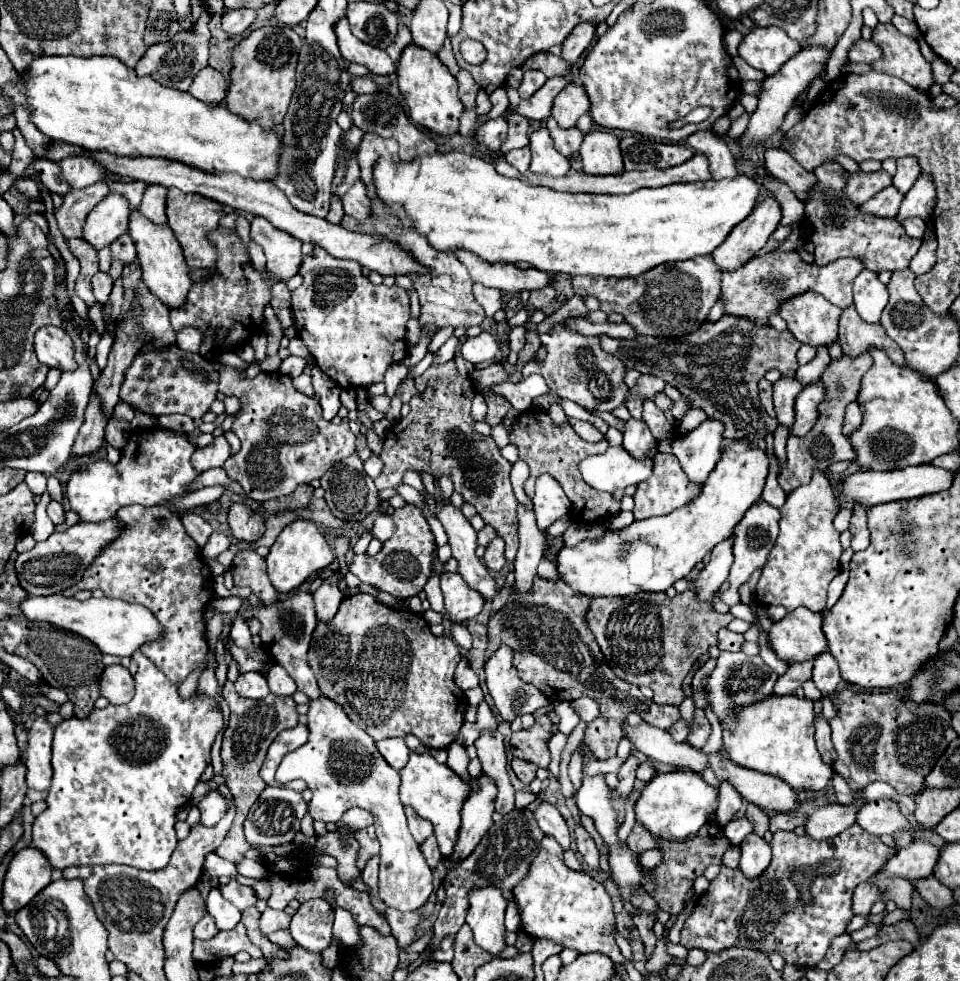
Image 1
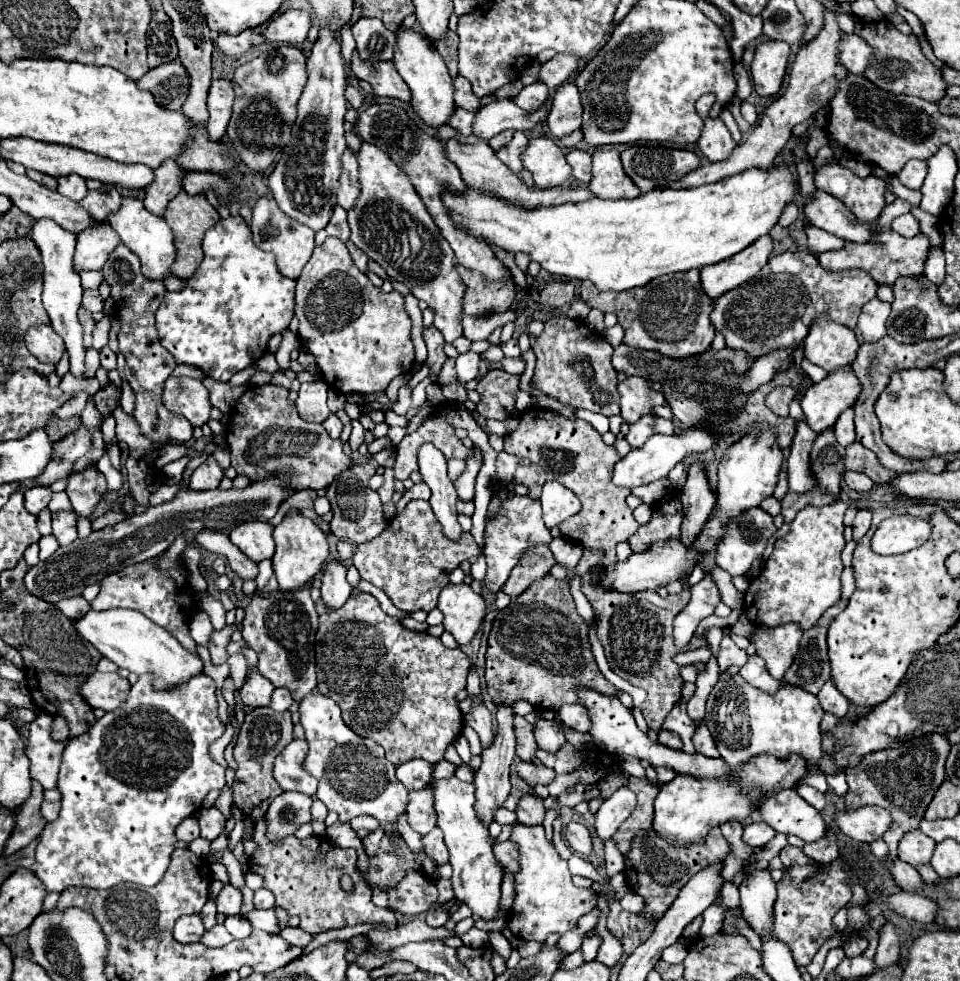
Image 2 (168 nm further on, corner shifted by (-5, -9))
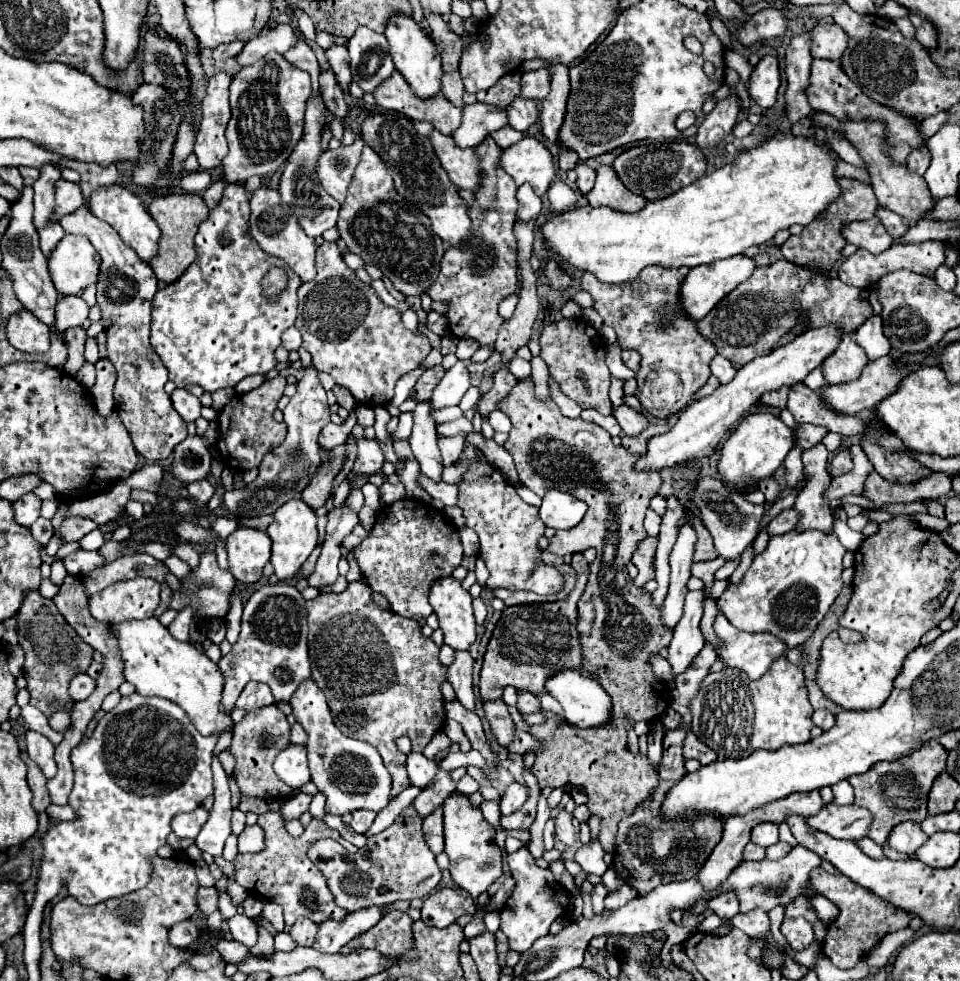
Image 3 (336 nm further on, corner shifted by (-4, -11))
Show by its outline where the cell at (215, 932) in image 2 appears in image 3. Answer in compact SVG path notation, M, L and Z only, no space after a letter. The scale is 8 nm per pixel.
M218 940L214 942L214 946L220 950L224 962L228 964L240 964L250 956L250 950L236 940Z

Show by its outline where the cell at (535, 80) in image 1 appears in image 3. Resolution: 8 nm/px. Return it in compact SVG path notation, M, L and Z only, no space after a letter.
M516 98L508 108L508 124L518 132L524 132L538 118L538 102Z

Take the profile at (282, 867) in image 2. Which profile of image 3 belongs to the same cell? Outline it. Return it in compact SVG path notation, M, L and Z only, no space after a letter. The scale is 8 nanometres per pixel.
M272 800L268 804L268 812L258 816L258 824L264 826L264 830L266 830L266 850L258 852L258 854L238 854L232 862L234 864L234 880L238 880L238 884L242 888L246 888L250 894L254 894L262 900L272 900L272 902L280 904L288 926L292 926L298 918L310 918L312 922L318 922L318 924L322 924L326 920L344 918L348 912L338 908L336 902L332 902L332 894L324 882L324 876L320 874L320 870L316 870L316 866L312 866L312 862L308 862L306 852L308 852L308 846L312 846L312 842L326 838L326 836L334 838L350 854L355 854L358 848L344 840L336 830L328 828L320 818L312 818L310 824L304 828L302 836L292 838L284 828L280 806L282 806L282 800Z

